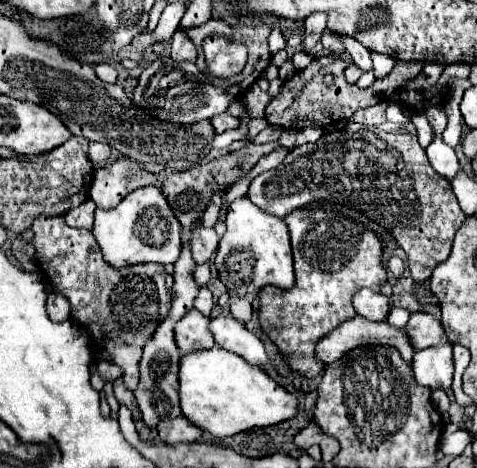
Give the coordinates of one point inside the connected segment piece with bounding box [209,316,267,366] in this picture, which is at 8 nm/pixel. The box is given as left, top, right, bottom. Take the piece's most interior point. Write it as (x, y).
(230, 334)

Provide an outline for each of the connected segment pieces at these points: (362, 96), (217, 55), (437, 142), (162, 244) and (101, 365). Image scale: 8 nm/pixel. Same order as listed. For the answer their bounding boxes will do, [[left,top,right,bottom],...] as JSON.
[[265,56,423,130],[203,37,248,78],[427,138,459,180],[91,186,181,268],[97,360,123,380]]

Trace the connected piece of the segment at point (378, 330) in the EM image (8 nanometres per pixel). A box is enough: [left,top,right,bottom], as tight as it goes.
[315,318,413,364]

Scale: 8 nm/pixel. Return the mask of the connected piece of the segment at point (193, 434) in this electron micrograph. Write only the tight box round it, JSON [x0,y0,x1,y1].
[157,416,201,444]

